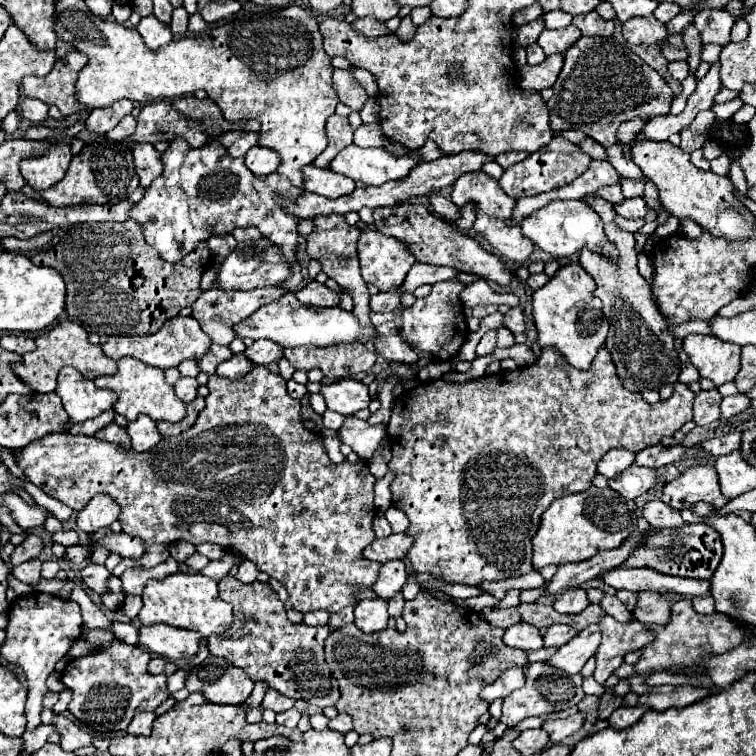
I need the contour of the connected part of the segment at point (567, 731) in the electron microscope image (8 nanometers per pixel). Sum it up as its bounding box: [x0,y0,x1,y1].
[542,712,586,744]

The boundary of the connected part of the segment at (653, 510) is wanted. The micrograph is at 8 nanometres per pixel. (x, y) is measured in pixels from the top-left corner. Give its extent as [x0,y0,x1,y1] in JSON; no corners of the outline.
[644,500,686,528]

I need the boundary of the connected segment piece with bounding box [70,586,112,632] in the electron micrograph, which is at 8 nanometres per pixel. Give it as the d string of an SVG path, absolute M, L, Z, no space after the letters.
M76 586L70 594L70 598L74 602L80 602L82 608L82 616L84 616L84 626L90 630L110 630L112 632L112 620L104 616L104 612L86 596L86 592Z

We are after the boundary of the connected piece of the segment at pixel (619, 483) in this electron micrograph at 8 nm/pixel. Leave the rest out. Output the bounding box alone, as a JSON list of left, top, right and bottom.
[608,464,656,500]

